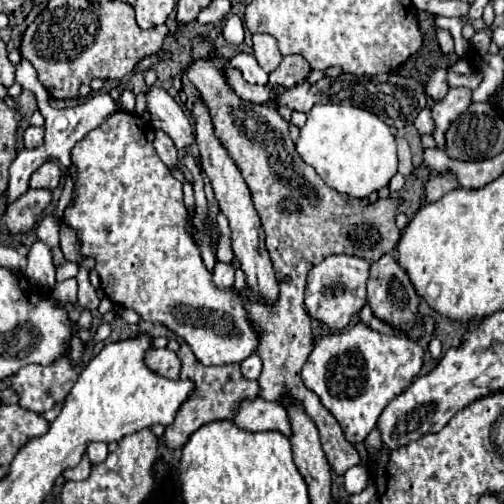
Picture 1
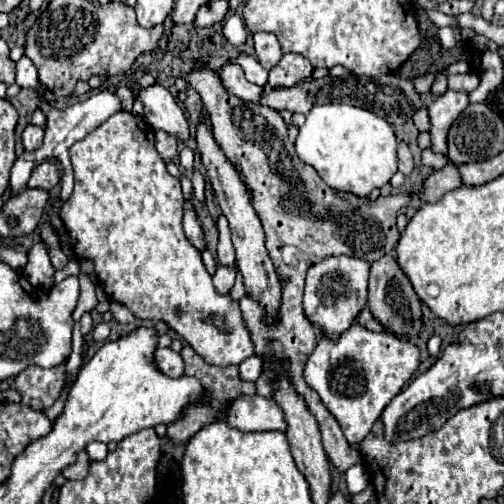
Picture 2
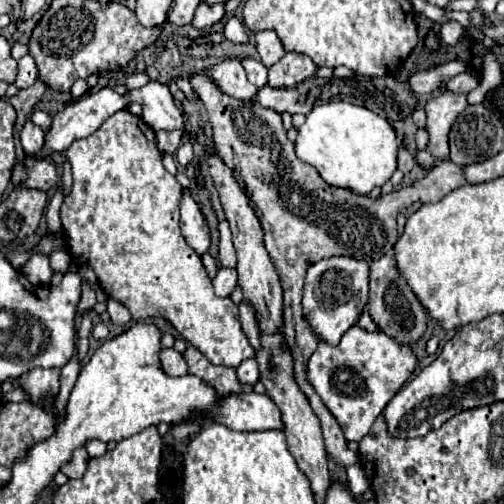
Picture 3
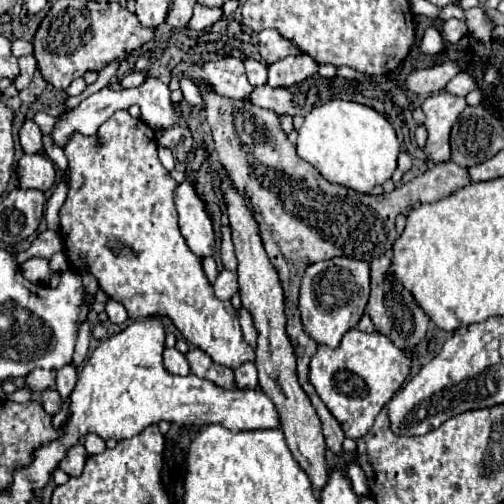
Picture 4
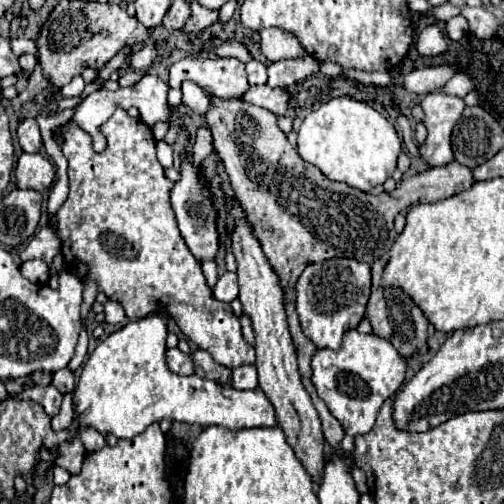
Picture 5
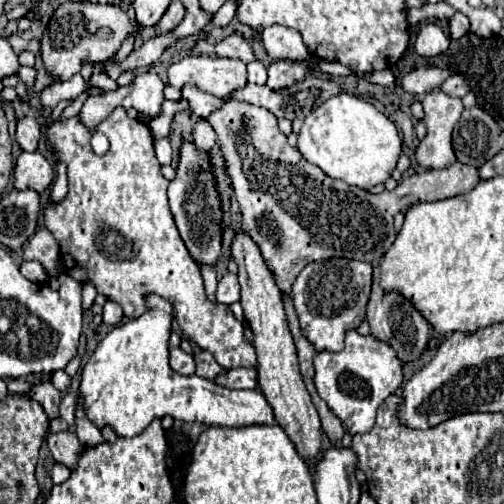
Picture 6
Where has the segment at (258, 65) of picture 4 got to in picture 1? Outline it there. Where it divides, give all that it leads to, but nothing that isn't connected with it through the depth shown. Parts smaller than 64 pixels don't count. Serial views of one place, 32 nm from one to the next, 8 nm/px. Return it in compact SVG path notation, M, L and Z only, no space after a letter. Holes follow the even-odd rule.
M246 52L236 54L230 60L230 66L240 70L244 80L250 82L250 84L268 84L268 74L258 66L258 62L256 62L256 58L252 54L246 54Z

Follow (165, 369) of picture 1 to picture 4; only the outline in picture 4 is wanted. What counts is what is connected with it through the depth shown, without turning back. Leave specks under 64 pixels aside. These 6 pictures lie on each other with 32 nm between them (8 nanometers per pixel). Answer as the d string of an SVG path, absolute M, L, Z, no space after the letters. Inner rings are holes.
M166 348L166 350L164 350L164 368L166 368L170 374L176 374L176 376L186 376L186 374L190 374L186 356L180 354L176 348Z

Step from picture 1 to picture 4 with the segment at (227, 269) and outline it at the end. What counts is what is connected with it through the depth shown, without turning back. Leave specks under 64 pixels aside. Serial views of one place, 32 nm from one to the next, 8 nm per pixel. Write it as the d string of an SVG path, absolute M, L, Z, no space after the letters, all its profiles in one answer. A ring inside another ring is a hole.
M222 270L214 282L214 294L220 300L230 300L232 294L238 290L238 276L234 270Z

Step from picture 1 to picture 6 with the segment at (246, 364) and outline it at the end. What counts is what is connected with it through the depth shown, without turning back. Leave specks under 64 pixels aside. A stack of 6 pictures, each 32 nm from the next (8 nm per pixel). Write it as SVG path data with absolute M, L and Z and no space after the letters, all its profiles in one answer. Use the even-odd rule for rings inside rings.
M232 368L226 376L214 378L216 384L226 388L256 388L256 370L254 368Z

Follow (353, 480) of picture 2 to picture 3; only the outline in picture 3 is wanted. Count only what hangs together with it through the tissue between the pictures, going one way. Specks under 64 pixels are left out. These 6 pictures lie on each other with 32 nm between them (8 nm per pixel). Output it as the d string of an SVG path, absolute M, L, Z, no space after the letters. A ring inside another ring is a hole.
M354 464L354 466L350 466L348 470L346 470L346 474L348 474L348 490L354 494L354 496L360 496L360 494L364 494L366 490L368 490L368 478L366 478L366 474L364 474L364 470L360 468L360 464Z

